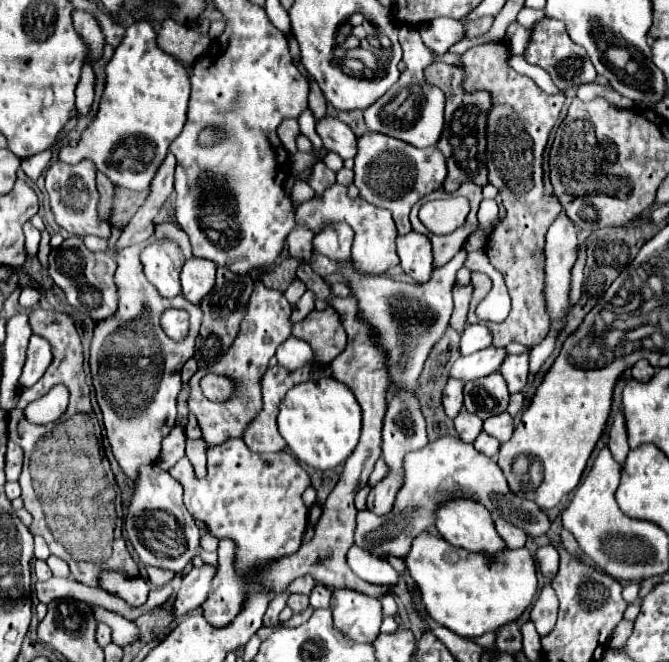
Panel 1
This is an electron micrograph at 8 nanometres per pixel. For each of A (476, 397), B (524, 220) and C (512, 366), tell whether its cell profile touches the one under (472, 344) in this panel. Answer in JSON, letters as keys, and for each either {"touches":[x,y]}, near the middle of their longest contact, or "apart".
{"A":"apart","B":{"touches":[490,332]},"C":"apart"}

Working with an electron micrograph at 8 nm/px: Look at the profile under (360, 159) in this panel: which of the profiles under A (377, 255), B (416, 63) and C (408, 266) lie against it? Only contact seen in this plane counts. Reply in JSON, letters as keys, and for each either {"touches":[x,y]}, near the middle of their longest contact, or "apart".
{"A":{"touches":[382,208]},"B":{"touches":[401,139]},"C":{"touches":[405,234]}}

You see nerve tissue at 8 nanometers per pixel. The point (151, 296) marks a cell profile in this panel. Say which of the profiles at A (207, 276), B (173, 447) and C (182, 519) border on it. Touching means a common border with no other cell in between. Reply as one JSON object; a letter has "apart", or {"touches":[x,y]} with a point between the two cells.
{"A":{"touches":[188,299]},"B":{"touches":[161,442]},"C":{"touches":[139,466]}}

